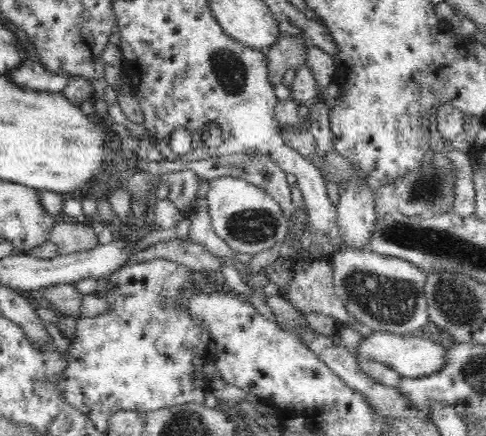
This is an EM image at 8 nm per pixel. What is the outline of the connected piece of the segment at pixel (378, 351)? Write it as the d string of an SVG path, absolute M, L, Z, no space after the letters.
M372 331L369 335L362 336L355 350L354 354L358 360L362 357L378 361L396 371L400 376L420 378L420 376L428 376L432 372L438 372L444 366L447 349L426 336L415 336L412 333L397 335L386 331Z

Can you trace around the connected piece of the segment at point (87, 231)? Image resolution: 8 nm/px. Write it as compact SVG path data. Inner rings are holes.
M56 221L49 241L58 247L60 255L89 251L98 246L98 237L90 223L77 221Z

